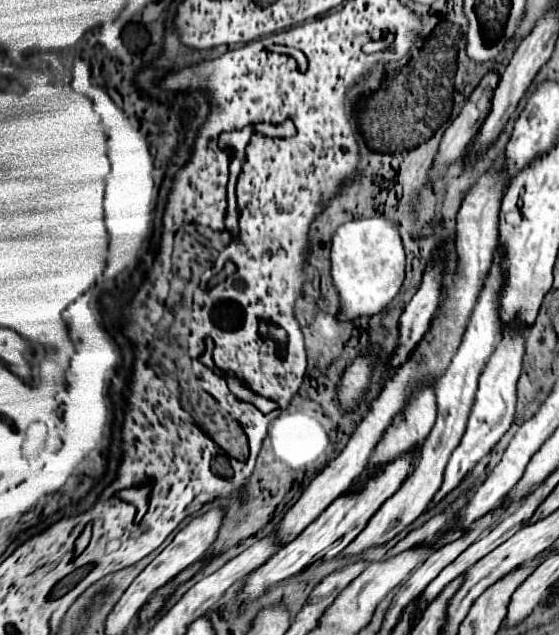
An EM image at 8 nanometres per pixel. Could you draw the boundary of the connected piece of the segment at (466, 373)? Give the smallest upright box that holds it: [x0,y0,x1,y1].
[343,244,503,558]

